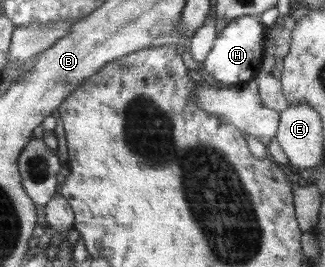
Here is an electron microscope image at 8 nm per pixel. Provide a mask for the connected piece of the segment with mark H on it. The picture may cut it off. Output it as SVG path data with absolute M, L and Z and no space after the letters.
M240 16L226 22L225 27L215 36L212 47L202 62L204 71L212 79L215 79L222 86L238 84L240 81L253 79L260 70L260 61L263 57L263 34L262 24L259 22L259 16Z

